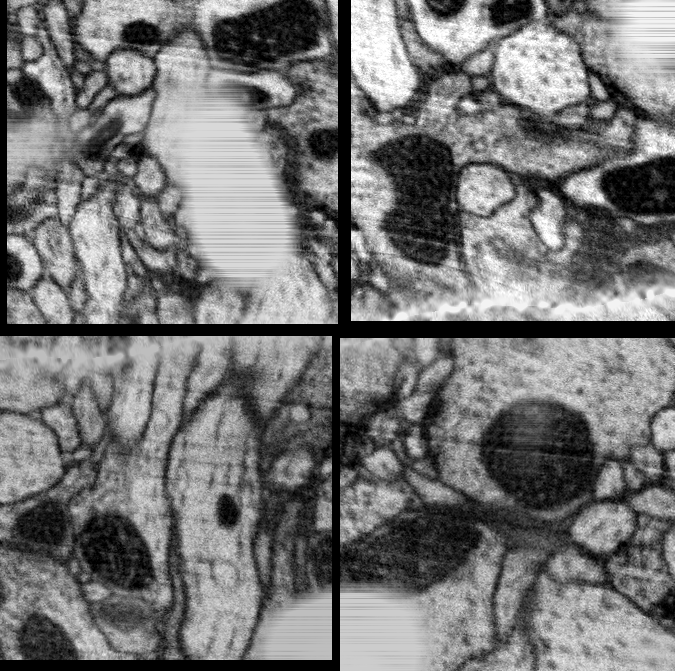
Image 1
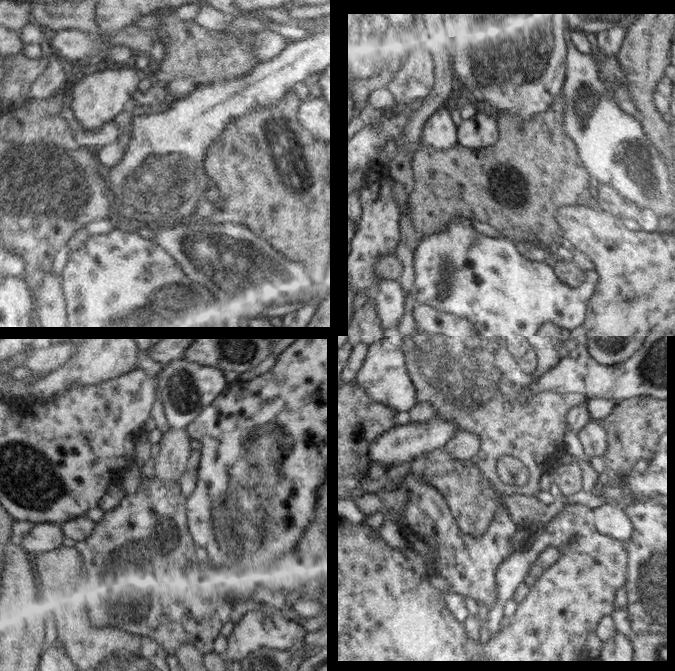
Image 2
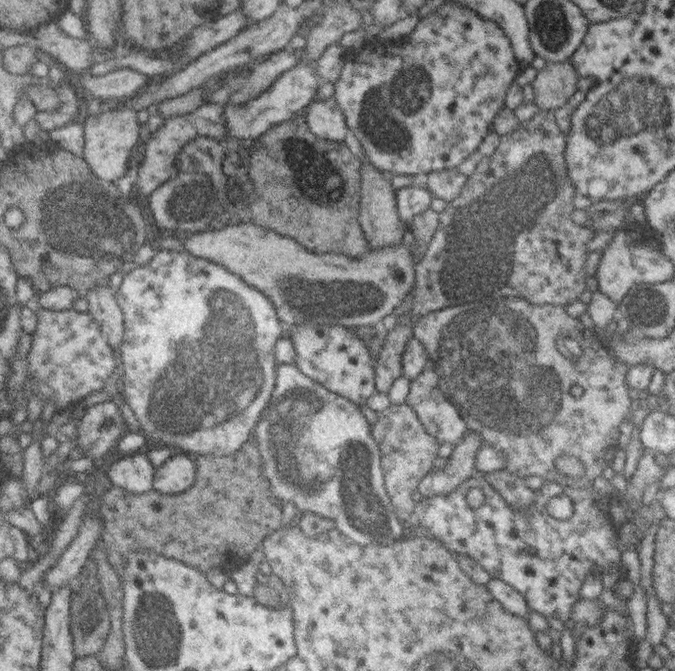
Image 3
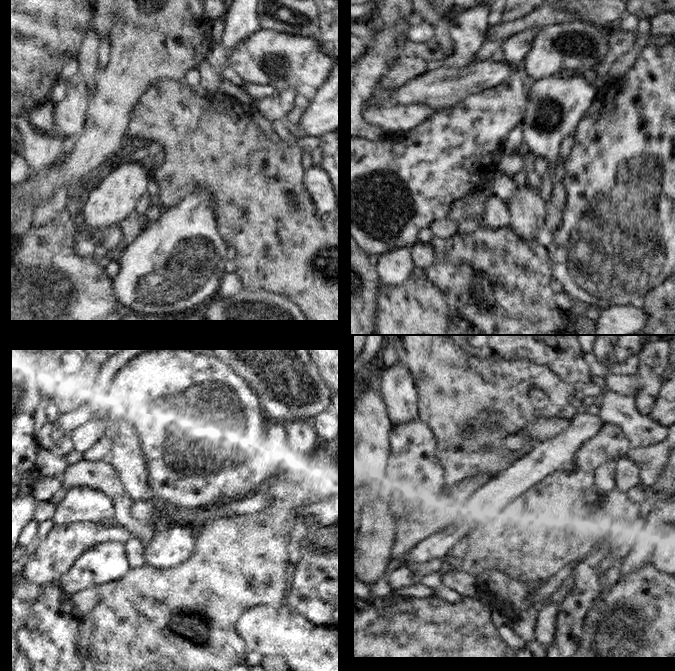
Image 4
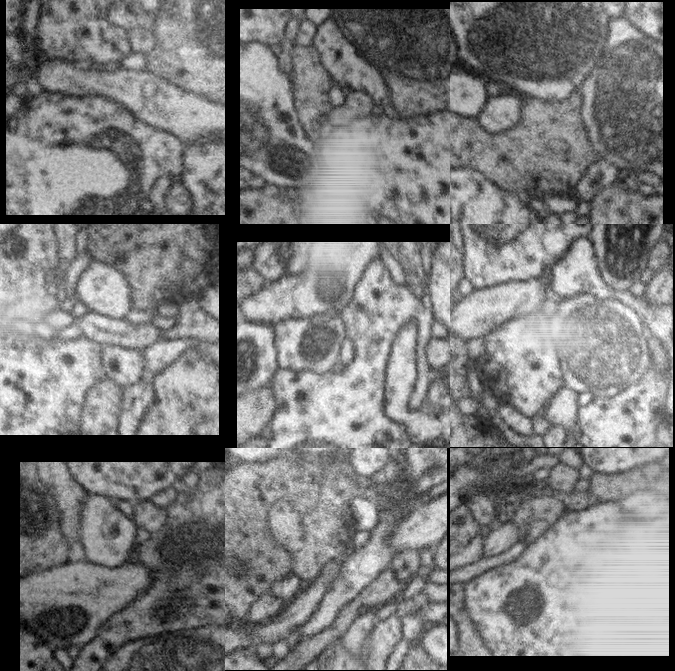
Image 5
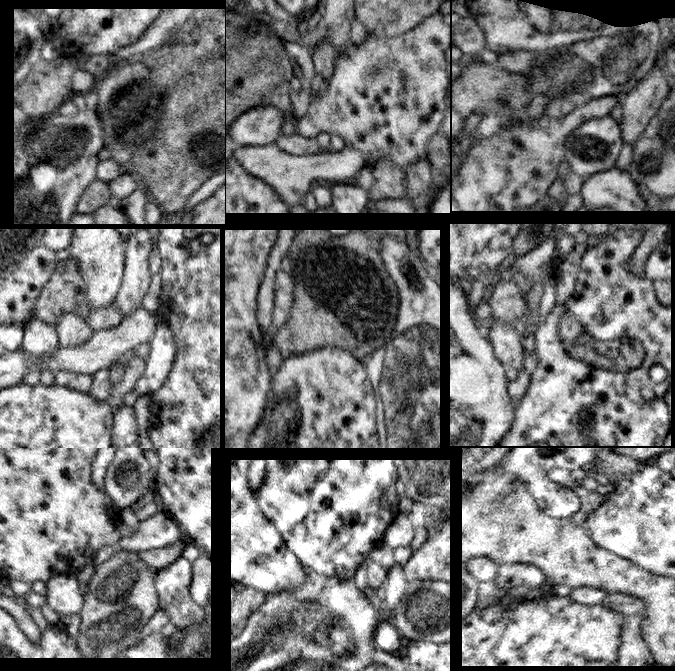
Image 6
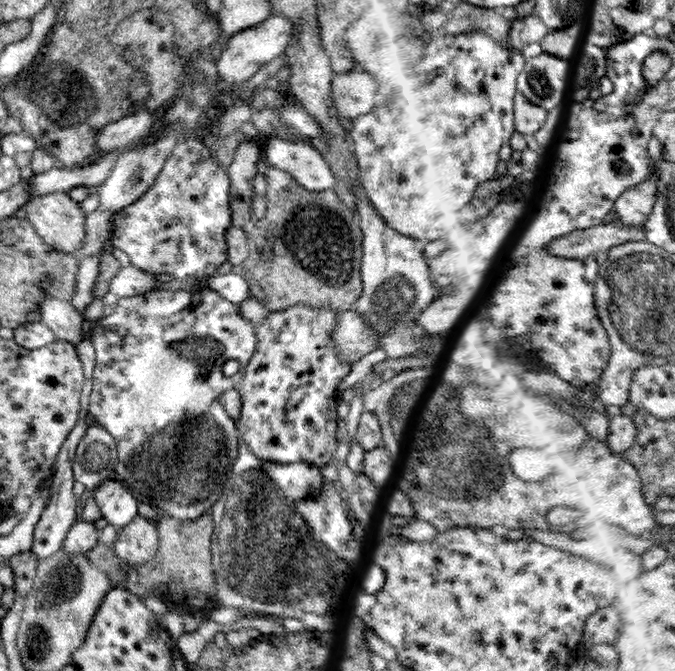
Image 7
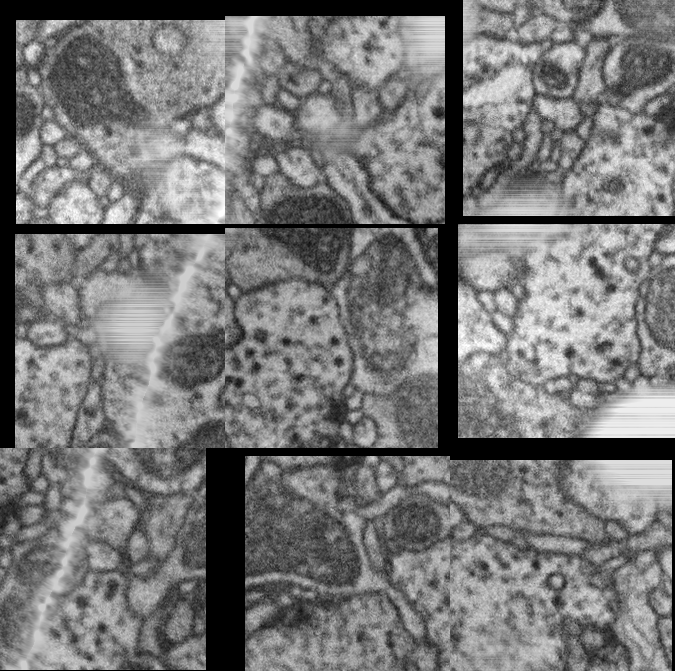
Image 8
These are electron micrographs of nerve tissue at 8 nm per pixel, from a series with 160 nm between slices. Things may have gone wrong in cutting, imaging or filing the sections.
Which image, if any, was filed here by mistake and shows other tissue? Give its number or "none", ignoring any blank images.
1

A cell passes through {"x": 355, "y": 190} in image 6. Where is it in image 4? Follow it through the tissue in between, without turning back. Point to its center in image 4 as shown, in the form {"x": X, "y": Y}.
{"x": 320, "y": 183}

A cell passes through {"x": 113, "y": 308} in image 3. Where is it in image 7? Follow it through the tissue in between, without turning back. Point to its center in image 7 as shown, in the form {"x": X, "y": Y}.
{"x": 61, "y": 319}

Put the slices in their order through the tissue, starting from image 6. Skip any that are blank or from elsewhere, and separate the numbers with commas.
6, 8, 7, 5, 3, 2, 4

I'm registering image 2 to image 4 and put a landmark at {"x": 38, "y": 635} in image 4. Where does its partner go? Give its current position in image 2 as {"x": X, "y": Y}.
{"x": 371, "y": 202}

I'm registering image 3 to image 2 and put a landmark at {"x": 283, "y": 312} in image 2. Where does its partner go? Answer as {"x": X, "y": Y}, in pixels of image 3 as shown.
{"x": 312, "y": 331}

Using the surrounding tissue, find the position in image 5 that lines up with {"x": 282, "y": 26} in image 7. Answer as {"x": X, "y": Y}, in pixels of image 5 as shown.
{"x": 423, "y": 519}

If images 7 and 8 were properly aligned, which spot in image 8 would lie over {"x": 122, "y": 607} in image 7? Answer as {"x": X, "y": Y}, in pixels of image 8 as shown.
{"x": 94, "y": 583}

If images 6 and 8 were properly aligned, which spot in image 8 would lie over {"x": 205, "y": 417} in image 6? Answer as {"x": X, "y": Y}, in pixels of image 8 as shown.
{"x": 175, "y": 343}

